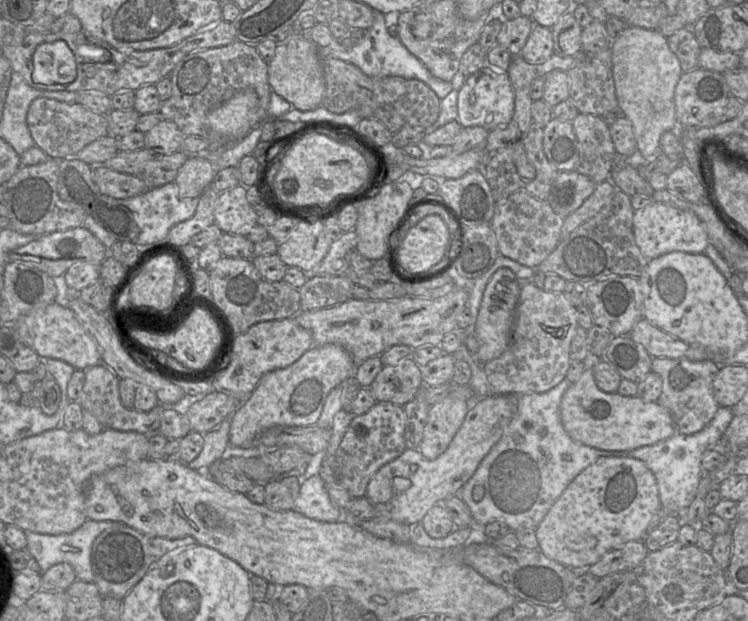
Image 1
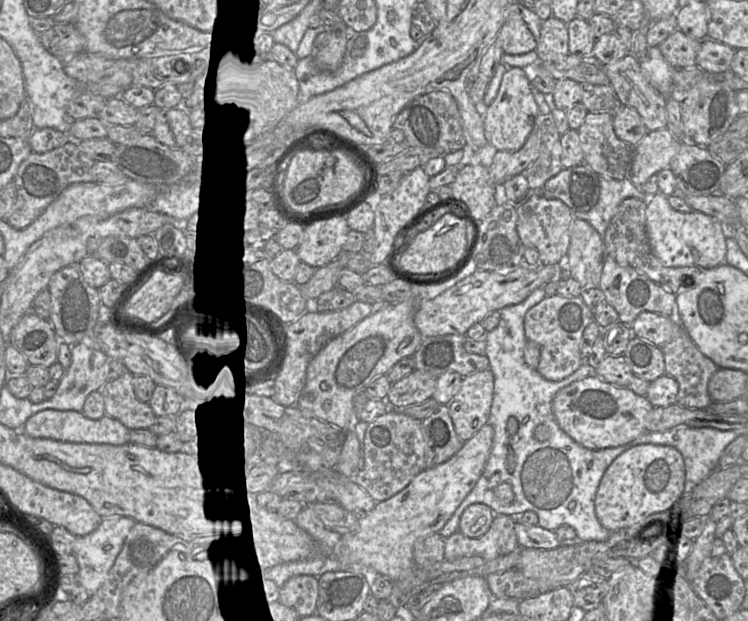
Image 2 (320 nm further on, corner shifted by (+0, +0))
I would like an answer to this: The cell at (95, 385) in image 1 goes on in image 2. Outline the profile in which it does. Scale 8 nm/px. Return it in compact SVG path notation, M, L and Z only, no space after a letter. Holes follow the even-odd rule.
M129 372L107 381L99 391L104 398L105 413L129 430L149 429L156 416L150 405L137 399L133 390L133 375Z

